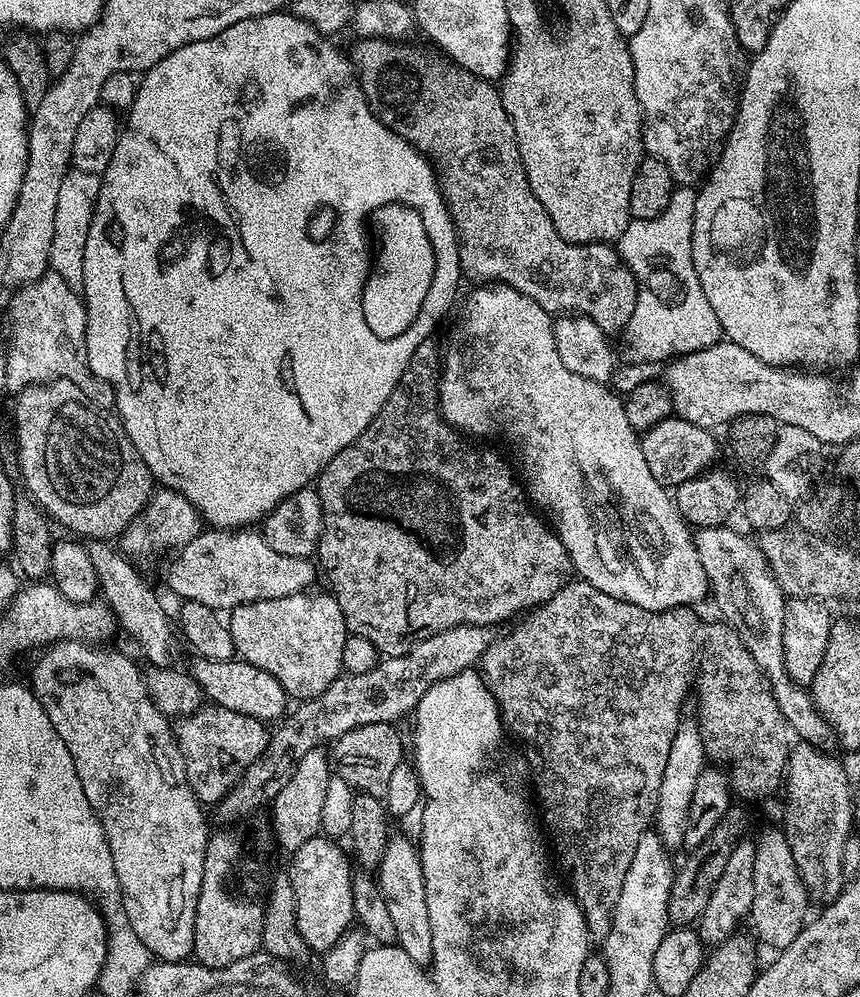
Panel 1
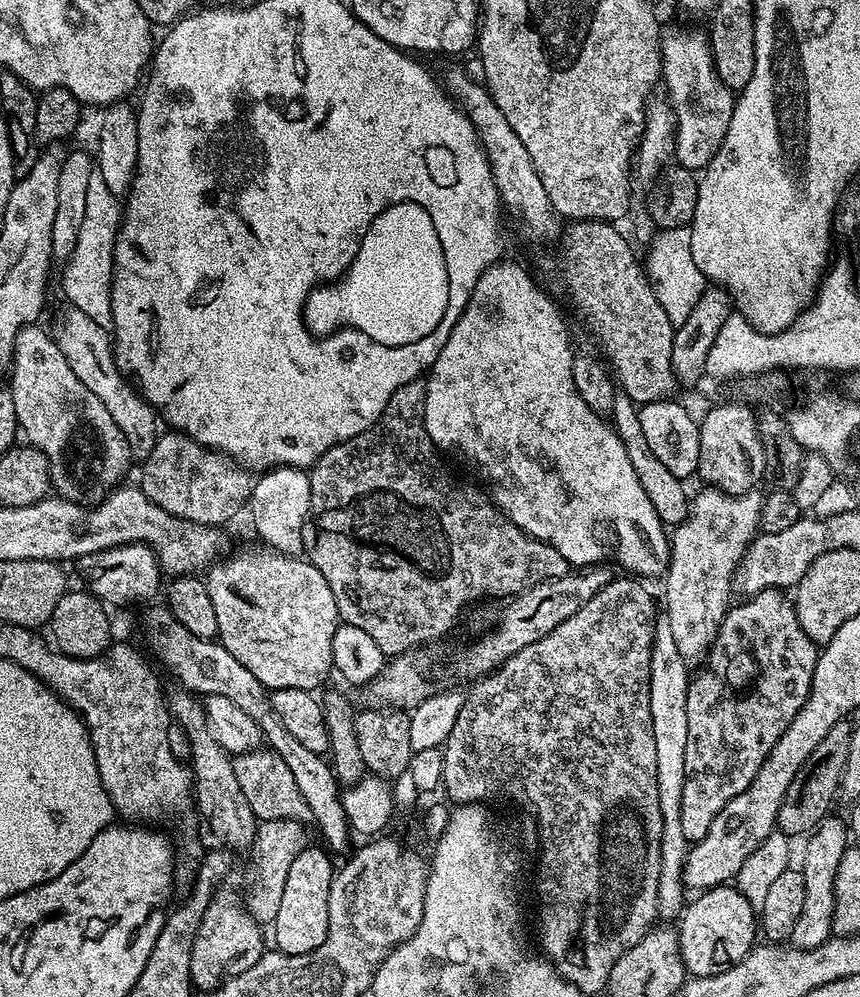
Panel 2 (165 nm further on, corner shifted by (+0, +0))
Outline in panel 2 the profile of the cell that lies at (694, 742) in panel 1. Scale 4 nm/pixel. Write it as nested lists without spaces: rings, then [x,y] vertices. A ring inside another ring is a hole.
[[[705,487],[702,488],[697,495],[693,495],[691,502],[689,503],[688,517],[681,523],[677,525],[670,536],[669,544],[671,546],[671,558],[668,559],[668,569],[664,575],[664,604],[662,600],[662,608],[666,611],[666,619],[670,622],[670,630],[674,633],[674,642],[678,645],[678,654],[682,654],[682,658],[685,663],[689,666],[696,666],[701,663],[708,655],[708,649],[711,648],[712,643],[718,630],[720,629],[720,623],[724,621],[724,616],[728,613],[730,607],[730,601],[728,601],[728,595],[733,595],[734,592],[734,575],[735,568],[740,564],[741,558],[744,556],[745,550],[751,544],[752,539],[759,531],[760,518],[761,518],[761,502],[763,497],[758,494],[757,491],[748,492],[746,495],[732,496],[726,495],[725,492],[720,492],[715,488]]]

